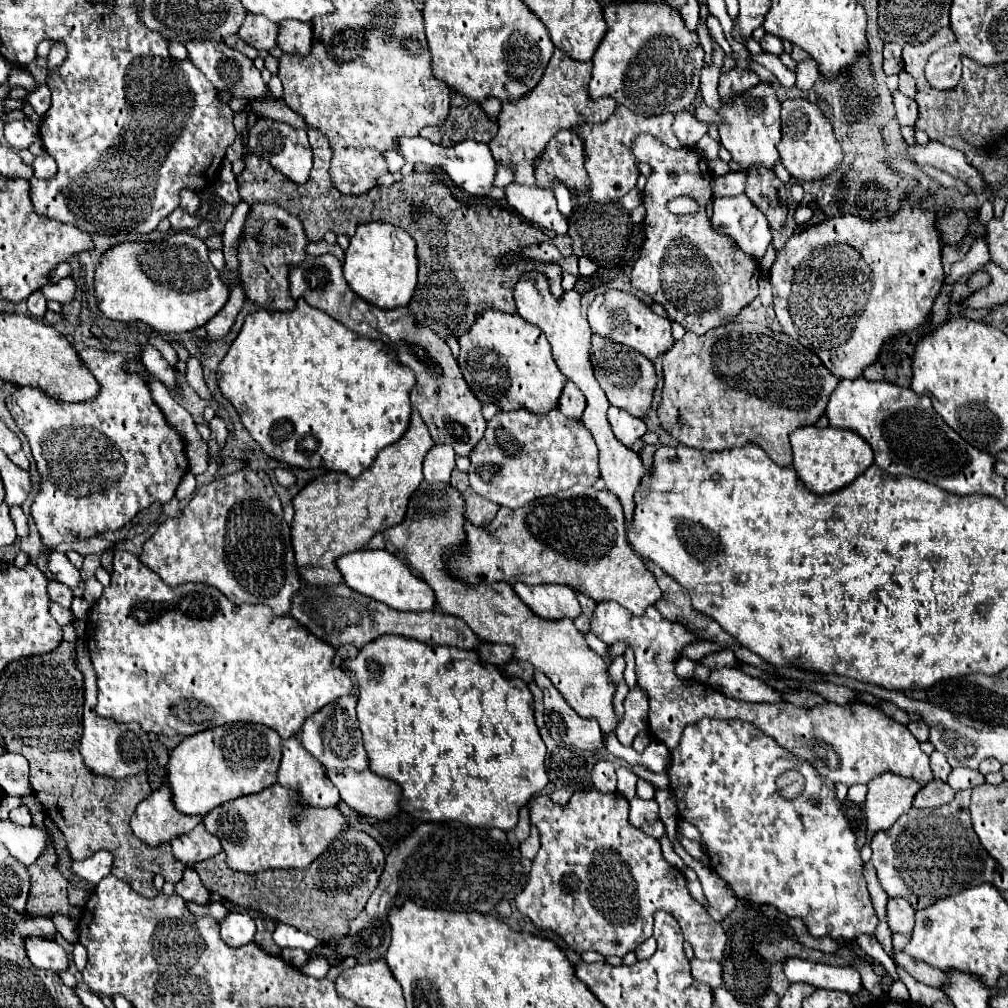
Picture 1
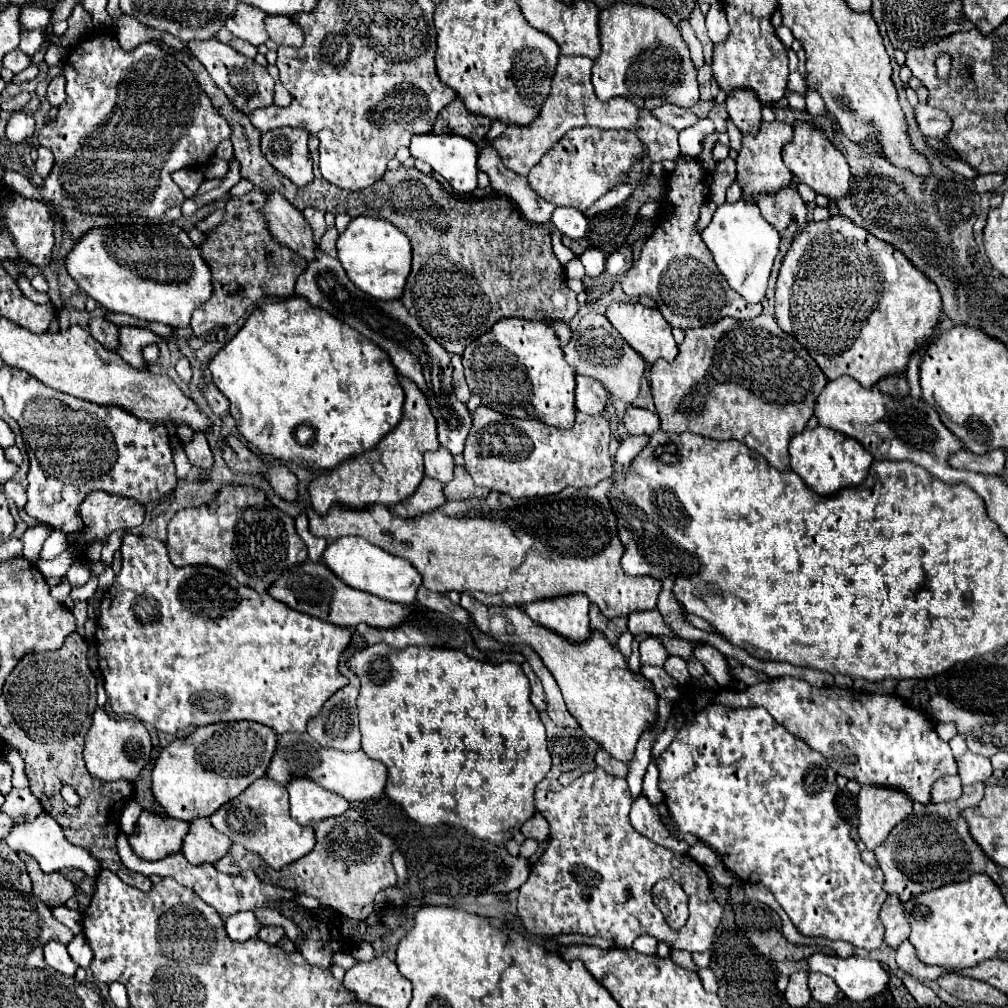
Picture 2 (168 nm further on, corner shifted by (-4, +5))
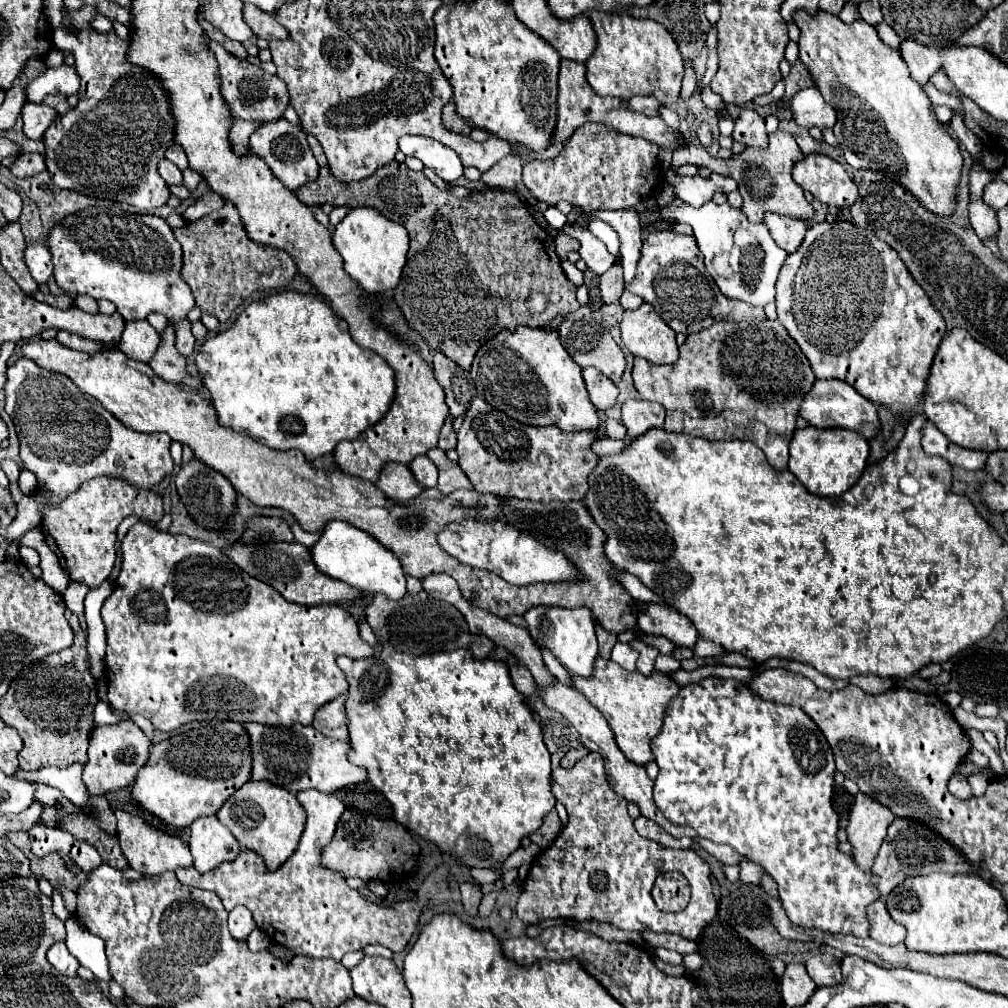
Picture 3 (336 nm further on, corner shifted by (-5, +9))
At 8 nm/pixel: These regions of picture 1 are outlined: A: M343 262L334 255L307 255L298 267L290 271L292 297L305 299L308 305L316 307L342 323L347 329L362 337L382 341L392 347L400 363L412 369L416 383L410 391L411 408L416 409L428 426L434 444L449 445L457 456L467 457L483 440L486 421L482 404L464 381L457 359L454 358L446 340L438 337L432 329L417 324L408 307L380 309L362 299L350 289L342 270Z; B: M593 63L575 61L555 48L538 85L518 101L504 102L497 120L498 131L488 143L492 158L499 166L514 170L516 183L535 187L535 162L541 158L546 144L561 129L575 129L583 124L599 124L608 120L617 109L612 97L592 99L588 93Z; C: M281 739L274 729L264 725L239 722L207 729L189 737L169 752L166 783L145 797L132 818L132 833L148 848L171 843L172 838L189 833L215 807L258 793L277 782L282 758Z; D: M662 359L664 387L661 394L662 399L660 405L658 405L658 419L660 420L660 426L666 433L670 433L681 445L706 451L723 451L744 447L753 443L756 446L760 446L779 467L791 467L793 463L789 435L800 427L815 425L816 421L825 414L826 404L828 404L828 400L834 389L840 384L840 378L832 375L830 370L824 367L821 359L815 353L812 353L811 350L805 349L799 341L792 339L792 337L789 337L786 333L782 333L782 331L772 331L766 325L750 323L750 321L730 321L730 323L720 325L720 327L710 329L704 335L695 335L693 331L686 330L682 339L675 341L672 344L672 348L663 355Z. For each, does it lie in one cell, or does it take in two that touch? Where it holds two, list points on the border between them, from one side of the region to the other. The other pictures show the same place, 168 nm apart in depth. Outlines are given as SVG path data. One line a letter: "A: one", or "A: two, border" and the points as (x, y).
A: one
B: one
C: two, border (166, 782), (171, 795), (171, 803), (177, 810), (184, 814), (199, 814), (202, 817)
D: one

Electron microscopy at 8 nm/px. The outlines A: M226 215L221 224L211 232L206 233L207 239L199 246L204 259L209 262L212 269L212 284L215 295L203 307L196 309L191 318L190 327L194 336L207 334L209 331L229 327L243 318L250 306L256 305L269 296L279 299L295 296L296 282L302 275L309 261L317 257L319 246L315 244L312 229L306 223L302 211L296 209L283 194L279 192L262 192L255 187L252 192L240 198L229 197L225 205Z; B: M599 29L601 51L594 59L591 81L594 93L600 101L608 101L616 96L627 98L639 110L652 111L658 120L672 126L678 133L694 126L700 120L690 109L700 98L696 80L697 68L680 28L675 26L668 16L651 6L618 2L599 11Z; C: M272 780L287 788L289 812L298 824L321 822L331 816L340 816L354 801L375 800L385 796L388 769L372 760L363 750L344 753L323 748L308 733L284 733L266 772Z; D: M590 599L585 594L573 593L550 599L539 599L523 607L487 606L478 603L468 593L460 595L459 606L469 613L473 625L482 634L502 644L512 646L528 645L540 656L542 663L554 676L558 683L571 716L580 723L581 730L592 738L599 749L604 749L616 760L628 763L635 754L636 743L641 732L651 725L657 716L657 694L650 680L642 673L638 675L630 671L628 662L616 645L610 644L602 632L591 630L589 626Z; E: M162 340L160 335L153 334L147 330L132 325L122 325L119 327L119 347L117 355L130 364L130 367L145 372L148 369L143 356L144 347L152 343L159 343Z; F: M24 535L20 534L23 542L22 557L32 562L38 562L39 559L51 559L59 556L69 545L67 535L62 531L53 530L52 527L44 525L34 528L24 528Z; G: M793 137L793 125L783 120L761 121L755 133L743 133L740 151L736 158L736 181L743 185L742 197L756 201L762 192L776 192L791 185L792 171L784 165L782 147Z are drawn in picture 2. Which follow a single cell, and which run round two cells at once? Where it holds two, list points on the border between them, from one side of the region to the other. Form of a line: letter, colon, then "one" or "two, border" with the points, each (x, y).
A: two, border (266, 194), (264, 212), (271, 234), (282, 244), (286, 244), (309, 260)
B: two, border (689, 109), (673, 103), (664, 103), (651, 110)
C: two, border (286, 786), (286, 783), (294, 776), (307, 776), (325, 789), (340, 793), (351, 802)
D: two, border (523, 607), (522, 609), (534, 621), (570, 640), (583, 640), (591, 630)
E: one
F: two, border (53, 530), (41, 546), (39, 551), (40, 558)
G: one

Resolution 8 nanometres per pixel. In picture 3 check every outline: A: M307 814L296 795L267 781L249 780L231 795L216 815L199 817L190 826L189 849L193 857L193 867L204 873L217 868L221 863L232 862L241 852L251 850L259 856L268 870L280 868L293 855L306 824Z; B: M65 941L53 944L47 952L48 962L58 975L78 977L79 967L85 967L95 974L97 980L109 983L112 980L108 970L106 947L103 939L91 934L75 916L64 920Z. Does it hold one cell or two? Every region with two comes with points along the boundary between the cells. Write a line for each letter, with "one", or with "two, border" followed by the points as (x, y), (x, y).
A: two, border (216, 814), (216, 817), (244, 848)
B: two, border (64, 941), (66, 947), (82, 966)

